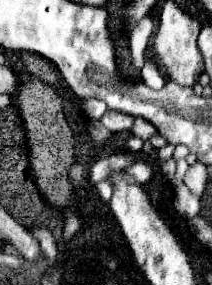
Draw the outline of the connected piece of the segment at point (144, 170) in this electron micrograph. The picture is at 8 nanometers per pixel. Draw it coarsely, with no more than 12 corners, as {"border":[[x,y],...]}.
{"border":[[136,163],[126,173],[140,183],[154,177],[150,163]]}

